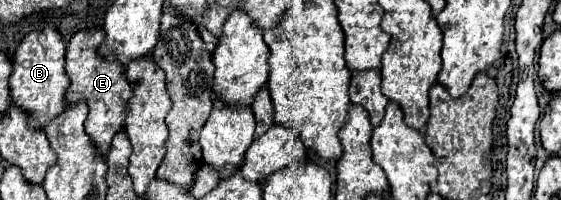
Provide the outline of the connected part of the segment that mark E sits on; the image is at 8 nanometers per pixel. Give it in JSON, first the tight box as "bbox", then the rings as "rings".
{"bbox":[66,30,132,154],"rings":[[[80,30],[72,36],[66,50],[66,74],[70,78],[70,88],[66,92],[66,102],[76,104],[86,100],[90,114],[84,122],[86,134],[90,134],[92,144],[98,154],[106,154],[110,150],[112,138],[124,130],[124,120],[128,112],[128,100],[132,98],[132,88],[126,82],[124,68],[116,62],[106,62],[98,56],[98,46],[104,42],[102,30]]]}

